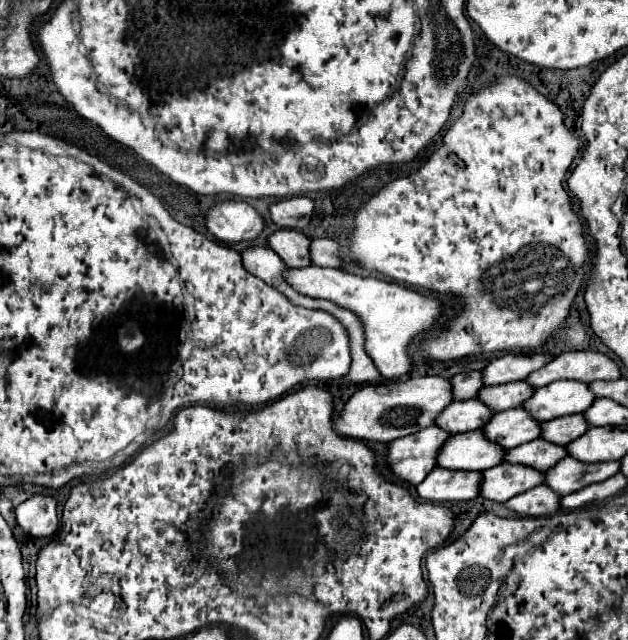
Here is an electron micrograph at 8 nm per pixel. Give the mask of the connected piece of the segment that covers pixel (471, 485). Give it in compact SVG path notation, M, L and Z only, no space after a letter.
M435 467L423 483L417 485L417 493L429 501L465 501L477 497L481 493L483 475L481 473L467 473L467 471L453 471Z

